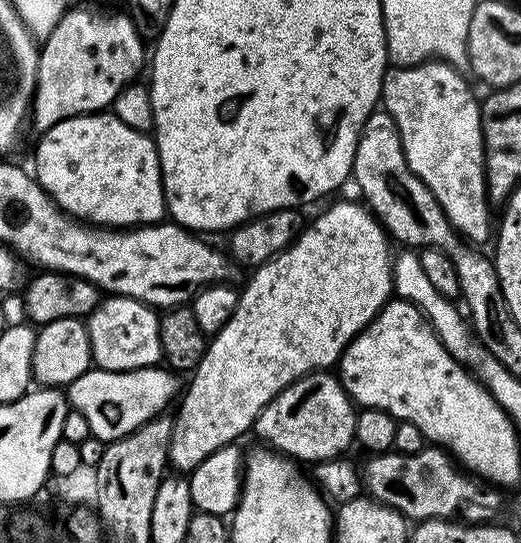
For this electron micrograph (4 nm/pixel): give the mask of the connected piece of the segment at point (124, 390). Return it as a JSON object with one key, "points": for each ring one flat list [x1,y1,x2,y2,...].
{"points":[[92,367,81,378,66,385,68,405,79,412,88,423,90,435,96,440,124,440,156,416,162,416,176,399,175,380,166,367,138,368,132,372,106,372]]}

